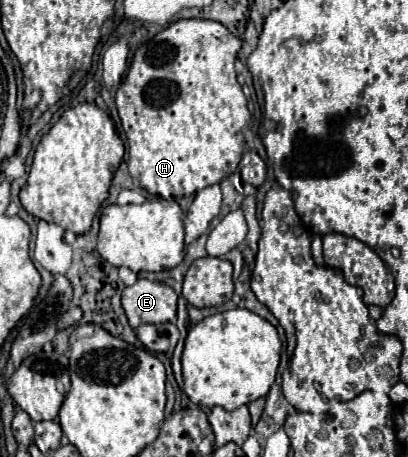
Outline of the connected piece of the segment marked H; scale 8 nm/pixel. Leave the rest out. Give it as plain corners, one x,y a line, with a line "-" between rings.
180,19
138,47
128,75
116,93
116,107
128,139
128,171
142,189
162,199
194,195
232,175
244,151
244,129
250,121
246,97
236,79
234,61
242,41
222,23

